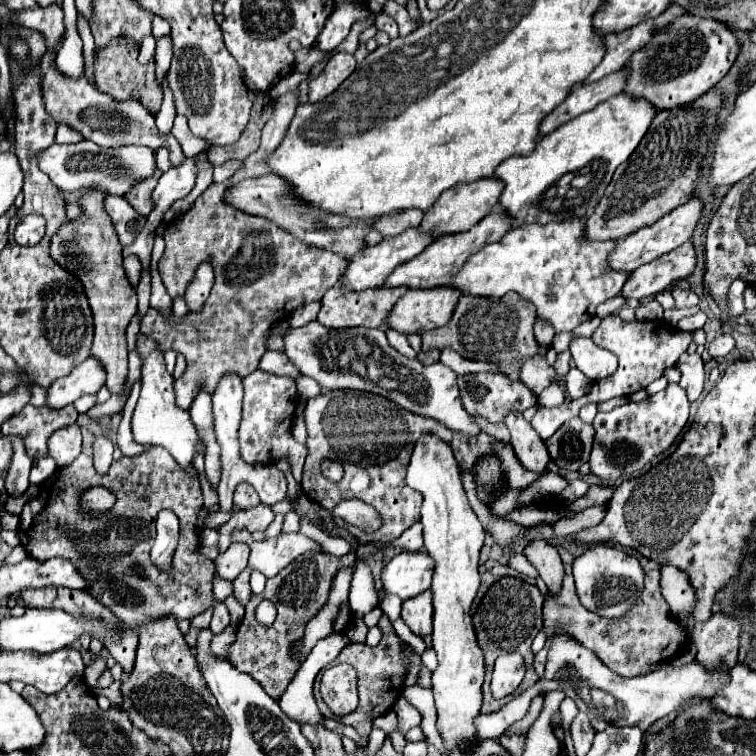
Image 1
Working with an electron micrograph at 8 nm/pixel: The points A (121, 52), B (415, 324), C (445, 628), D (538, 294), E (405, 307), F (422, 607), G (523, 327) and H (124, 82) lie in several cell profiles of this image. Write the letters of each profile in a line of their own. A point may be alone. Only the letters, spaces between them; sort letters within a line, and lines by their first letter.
A H
B E
C
D
F
G

